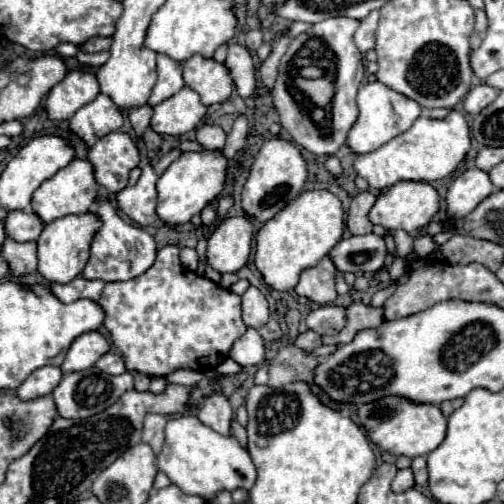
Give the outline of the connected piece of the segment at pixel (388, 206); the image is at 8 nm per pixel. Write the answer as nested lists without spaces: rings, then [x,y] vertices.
[[[404,180],[394,184],[388,194],[380,194],[376,204],[370,210],[370,222],[372,224],[380,224],[386,230],[394,230],[394,228],[402,228],[406,230],[414,240],[420,238],[420,232],[424,226],[428,226],[428,222],[432,220],[432,216],[440,210],[440,196],[438,192],[428,184],[428,182],[414,182],[414,180]]]

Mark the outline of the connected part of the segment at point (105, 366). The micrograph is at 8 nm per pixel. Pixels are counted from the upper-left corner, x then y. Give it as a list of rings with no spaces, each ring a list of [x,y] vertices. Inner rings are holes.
[[[112,352],[104,354],[104,356],[96,362],[96,366],[98,366],[102,372],[106,372],[106,374],[122,374],[122,372],[126,372],[126,364],[124,364],[122,356],[120,356],[120,354],[112,354]]]

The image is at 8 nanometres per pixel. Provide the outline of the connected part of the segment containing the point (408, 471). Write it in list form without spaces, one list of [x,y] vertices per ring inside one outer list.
[[[404,468],[404,470],[398,470],[394,482],[392,482],[392,490],[394,492],[404,492],[406,488],[412,488],[414,486],[414,472],[412,468]]]

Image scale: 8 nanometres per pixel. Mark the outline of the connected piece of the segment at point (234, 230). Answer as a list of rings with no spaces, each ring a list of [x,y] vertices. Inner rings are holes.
[[[248,216],[224,218],[208,238],[208,264],[218,272],[238,272],[252,250],[254,224]]]

